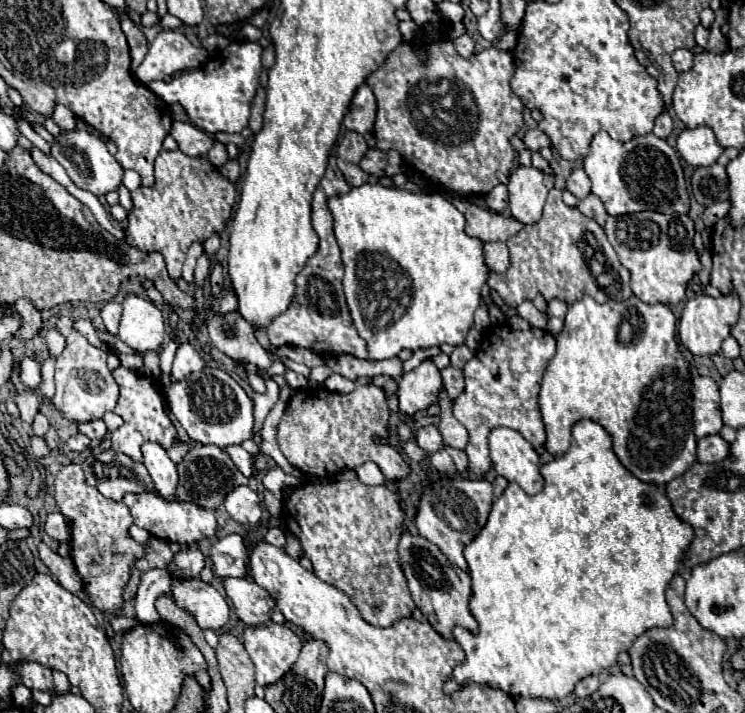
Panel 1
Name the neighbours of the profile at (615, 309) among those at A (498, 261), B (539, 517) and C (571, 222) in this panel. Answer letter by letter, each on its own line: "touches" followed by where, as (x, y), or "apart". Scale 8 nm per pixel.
A: apart
B: touches (613, 450)
C: touches (600, 302)

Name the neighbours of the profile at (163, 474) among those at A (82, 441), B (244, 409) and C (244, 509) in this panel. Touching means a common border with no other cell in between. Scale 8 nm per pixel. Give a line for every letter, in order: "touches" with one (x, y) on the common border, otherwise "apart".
A: apart
B: apart
C: apart

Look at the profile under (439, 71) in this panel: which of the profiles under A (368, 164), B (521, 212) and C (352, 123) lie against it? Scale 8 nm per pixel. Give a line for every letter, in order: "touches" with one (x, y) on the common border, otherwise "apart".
A: touches (380, 149)
B: touches (511, 173)
C: touches (376, 103)

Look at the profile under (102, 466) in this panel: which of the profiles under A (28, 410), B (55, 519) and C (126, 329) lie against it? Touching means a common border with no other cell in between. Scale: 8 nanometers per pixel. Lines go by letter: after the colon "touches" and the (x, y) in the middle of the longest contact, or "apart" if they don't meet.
A: apart
B: apart
C: apart

